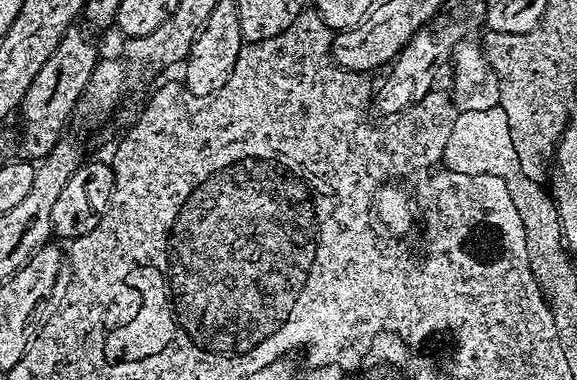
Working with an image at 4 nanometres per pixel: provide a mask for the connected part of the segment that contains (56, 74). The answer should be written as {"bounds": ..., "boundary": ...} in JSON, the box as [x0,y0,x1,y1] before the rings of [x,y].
{"bounds":[19,26,99,161],"boundary":[[[79,26],[70,27],[63,39],[51,54],[50,59],[39,70],[31,82],[27,95],[21,101],[19,115],[24,122],[21,132],[22,157],[27,160],[40,161],[50,154],[55,144],[62,141],[63,130],[76,111],[82,92],[90,82],[91,74],[99,61],[99,53],[94,42]]]}

